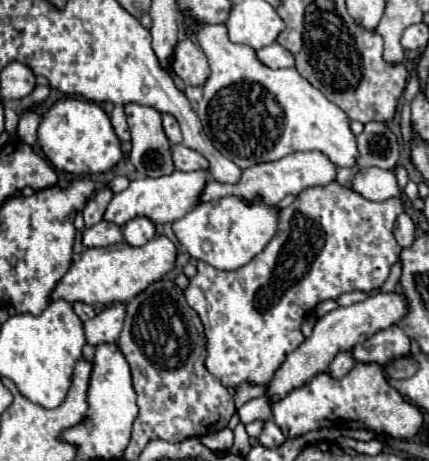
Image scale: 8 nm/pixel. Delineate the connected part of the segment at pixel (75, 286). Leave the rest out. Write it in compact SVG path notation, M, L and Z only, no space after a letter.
M157 234L145 246L129 246L125 242L85 250L69 268L69 272L61 278L59 286L53 290L51 300L63 298L67 302L87 302L87 304L123 304L135 298L145 286L161 280L167 272L173 270L177 258L175 244Z

